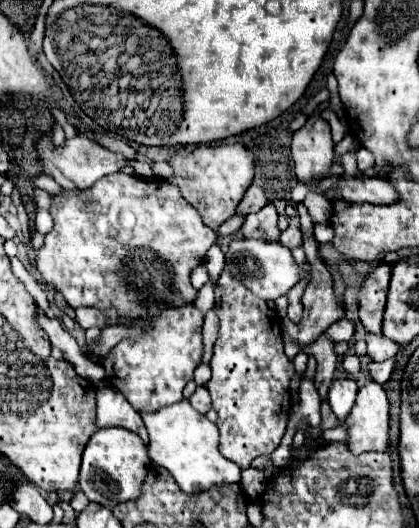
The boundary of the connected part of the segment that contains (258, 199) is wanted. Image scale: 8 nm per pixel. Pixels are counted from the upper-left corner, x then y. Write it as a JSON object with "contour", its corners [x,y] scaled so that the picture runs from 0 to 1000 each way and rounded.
{"contour":[[[594,352],[594,360],[585,364],[580,379],[570,383],[566,405],[599,405],[599,402],[613,402],[613,398],[623,398],[632,386],[637,386],[632,364],[628,364],[618,352]]]}

